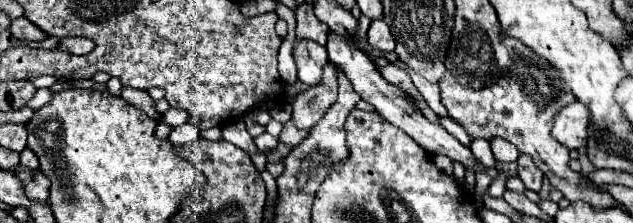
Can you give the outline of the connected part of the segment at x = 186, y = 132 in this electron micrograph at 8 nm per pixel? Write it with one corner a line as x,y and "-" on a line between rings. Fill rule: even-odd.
185,123
181,126
174,127
168,139
170,138
170,141
175,145
183,145
188,142
194,142
198,136
201,136
198,128
189,123

